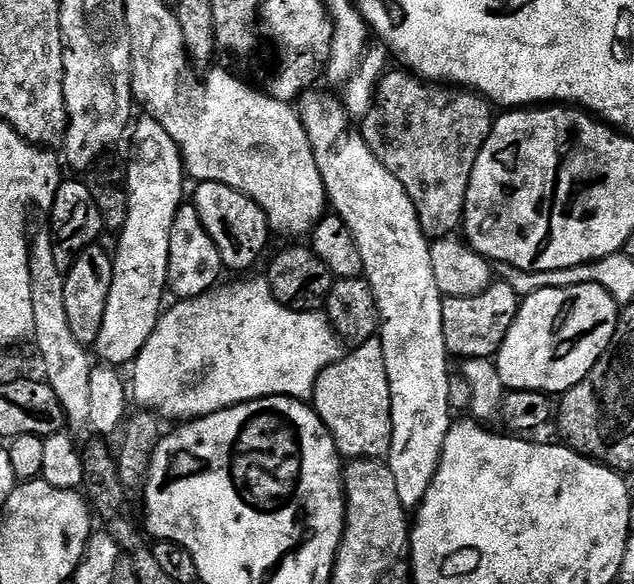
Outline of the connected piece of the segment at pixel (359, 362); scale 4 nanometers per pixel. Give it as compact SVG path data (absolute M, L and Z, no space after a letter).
M381 339L357 345L323 370L314 387L312 407L343 457L376 460L388 455L392 446L392 402Z

